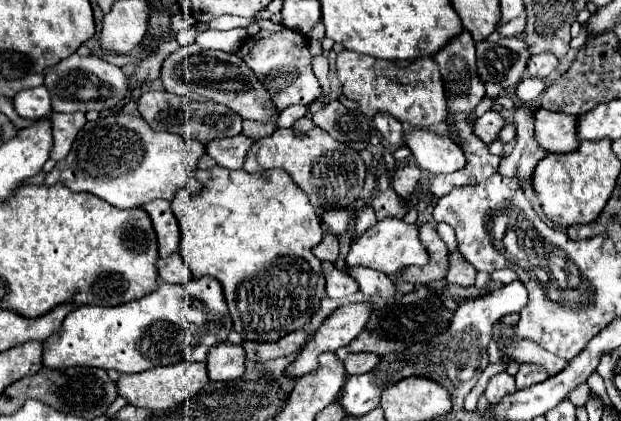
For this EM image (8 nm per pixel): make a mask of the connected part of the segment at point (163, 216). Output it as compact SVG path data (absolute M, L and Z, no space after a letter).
M156 200L156 202L148 202L142 206L154 224L156 236L158 236L158 250L160 250L160 258L168 258L180 242L180 226L176 216L172 214L170 202L166 200Z

